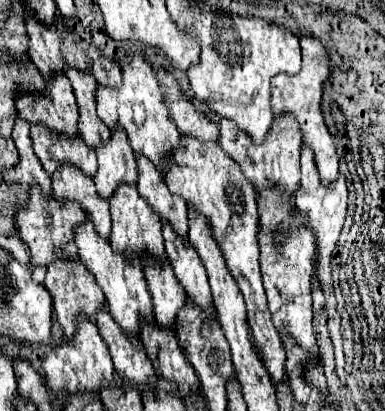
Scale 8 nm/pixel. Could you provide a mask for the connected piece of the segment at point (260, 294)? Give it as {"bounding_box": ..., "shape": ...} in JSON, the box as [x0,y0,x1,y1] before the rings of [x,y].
{"bounding_box":[164,136,288,386],"shape":[[[186,136],[180,138],[180,144],[172,156],[172,164],[168,168],[164,182],[172,194],[182,196],[188,206],[204,214],[204,218],[208,220],[212,238],[216,240],[230,274],[238,274],[234,280],[244,296],[244,302],[248,308],[248,324],[256,340],[256,346],[260,348],[264,368],[268,370],[268,376],[274,386],[288,384],[286,352],[270,320],[270,310],[266,304],[266,292],[262,286],[262,276],[258,266],[258,238],[256,238],[258,210],[256,210],[252,184],[246,180],[238,164],[220,148],[218,142],[204,144],[200,140],[186,138]]]}

